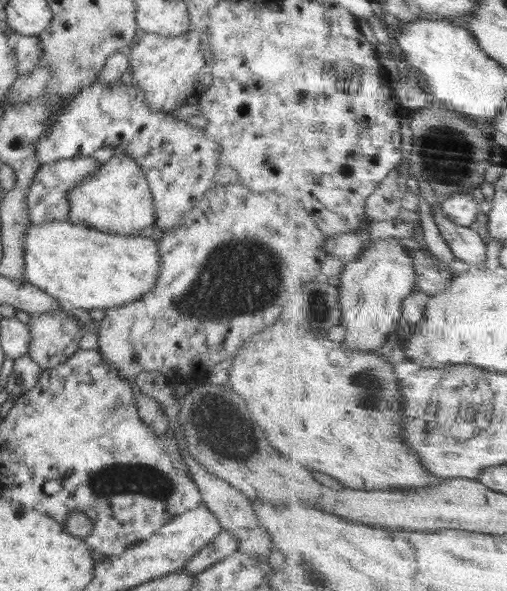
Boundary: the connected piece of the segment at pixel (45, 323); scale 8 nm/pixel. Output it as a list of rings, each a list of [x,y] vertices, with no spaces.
[[[68,313],[30,314],[27,327],[30,329],[32,340],[27,355],[44,370],[65,362],[79,348],[80,339],[84,336],[84,329],[77,322],[77,319],[70,317]]]

